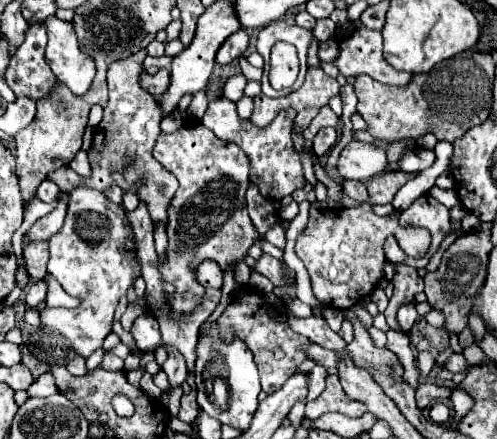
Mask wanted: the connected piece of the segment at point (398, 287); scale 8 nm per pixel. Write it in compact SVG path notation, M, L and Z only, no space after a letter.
M395 264L395 276L393 276L393 296L389 300L389 306L385 310L385 318L387 318L387 324L393 328L393 330L399 330L397 322L395 322L395 314L397 314L397 308L401 304L407 304L407 302L413 302L413 296L417 292L423 292L423 278L417 274L415 268L409 268L407 264Z

